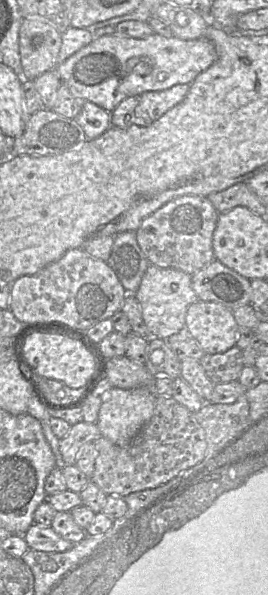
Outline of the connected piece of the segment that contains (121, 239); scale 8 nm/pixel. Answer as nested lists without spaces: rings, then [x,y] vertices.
[[[134,231],[113,235],[111,253],[106,263],[112,268],[128,294],[134,294],[150,266],[140,249]]]

